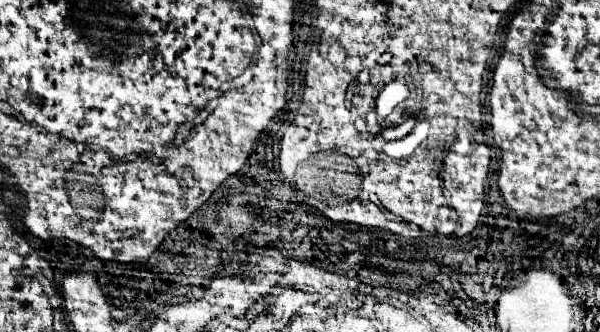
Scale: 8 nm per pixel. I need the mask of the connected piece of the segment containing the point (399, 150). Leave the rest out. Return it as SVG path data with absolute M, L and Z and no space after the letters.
M408 134L406 137L400 140L387 141L386 145L384 145L384 151L380 149L380 153L376 153L376 157L372 159L372 161L376 161L376 159L380 159L384 153L388 155L388 157L394 157L394 159L402 159L402 157L410 157L410 155L414 155L414 153L418 153L418 149L420 149L420 145L428 145L427 139L425 139L422 143L419 143L417 146L414 143L414 135Z

